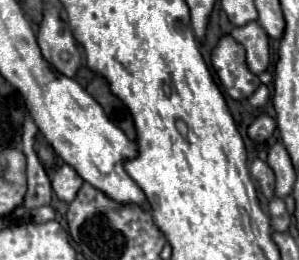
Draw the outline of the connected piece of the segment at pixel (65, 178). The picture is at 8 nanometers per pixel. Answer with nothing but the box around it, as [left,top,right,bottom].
[51,165,83,203]

